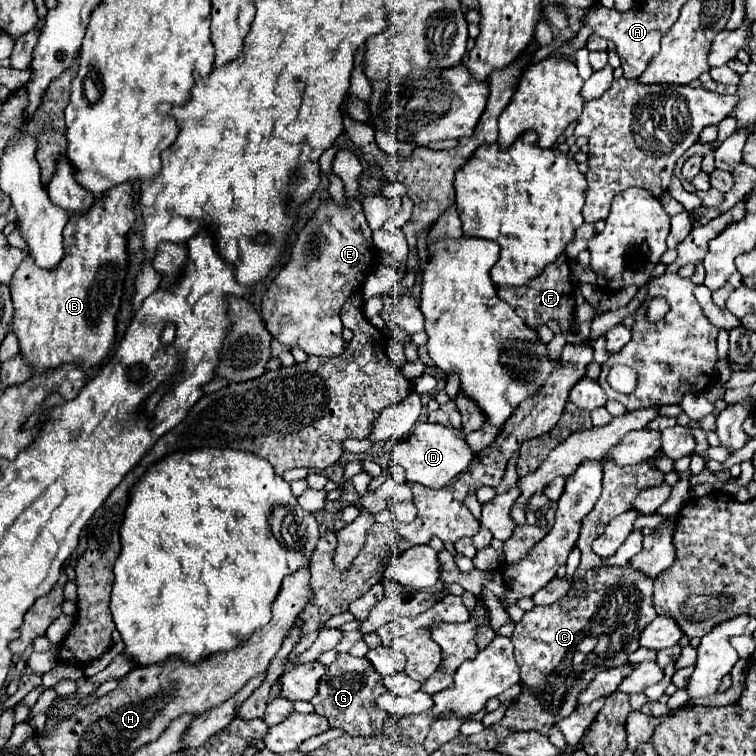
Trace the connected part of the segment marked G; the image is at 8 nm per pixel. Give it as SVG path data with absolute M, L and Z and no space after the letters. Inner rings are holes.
M339 653L337 661L329 665L329 671L321 677L319 691L311 699L315 713L323 715L329 719L331 727L341 727L349 735L359 735L359 737L373 737L383 731L385 719L391 719L387 711L381 711L375 705L375 699L387 691L383 677L373 671L375 667L369 663L367 657L357 659L351 657L349 653Z

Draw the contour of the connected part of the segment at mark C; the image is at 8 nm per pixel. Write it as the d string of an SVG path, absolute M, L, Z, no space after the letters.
M595 567L585 573L585 593L579 591L573 583L565 597L557 599L557 603L547 607L533 607L531 611L525 611L523 619L515 625L513 631L513 645L517 663L521 667L521 679L539 679L537 687L521 687L521 695L515 703L509 705L505 717L493 725L495 731L503 725L505 737L519 733L519 731L539 731L545 733L549 727L567 715L571 715L577 707L577 697L585 687L591 683L591 679L599 671L607 671L611 667L625 665L629 655L639 649L639 637L645 631L645 627L657 617L655 605L653 605L653 579L637 571L635 567Z

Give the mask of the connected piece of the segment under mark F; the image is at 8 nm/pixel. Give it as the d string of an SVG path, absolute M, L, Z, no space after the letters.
M565 255L557 259L557 263L551 263L533 283L527 283L525 287L513 287L513 289L497 289L497 295L507 301L517 315L533 329L539 325L545 325L549 319L555 319L563 331L569 331L569 321L573 321L573 309L575 309L575 289L573 289L573 275L571 275L571 265Z

